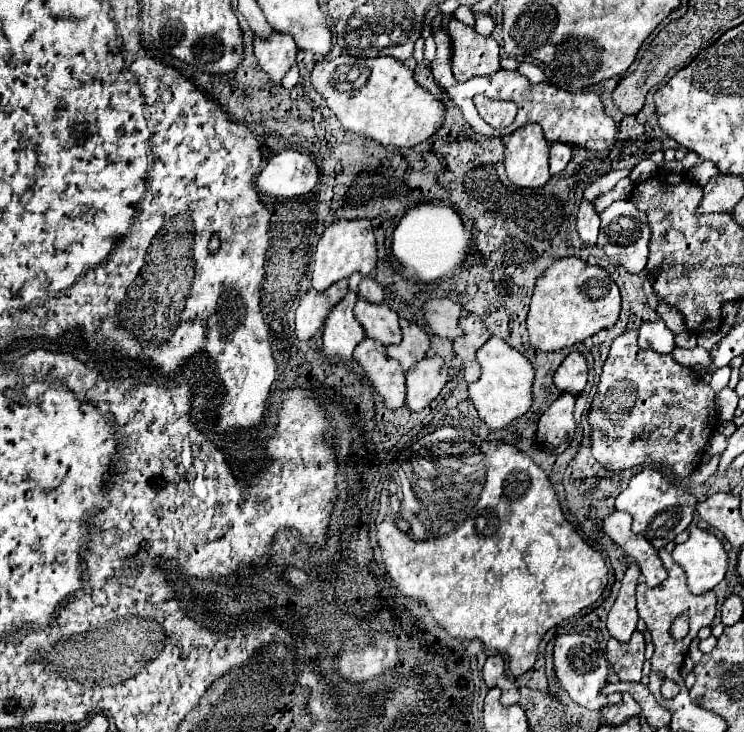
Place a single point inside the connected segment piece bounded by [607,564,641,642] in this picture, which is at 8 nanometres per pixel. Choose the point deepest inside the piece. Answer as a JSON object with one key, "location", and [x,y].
{"location":[622,619]}

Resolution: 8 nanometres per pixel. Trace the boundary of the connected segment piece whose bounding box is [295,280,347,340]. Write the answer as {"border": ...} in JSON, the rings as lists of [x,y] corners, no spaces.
{"border":[[[347,280],[335,282],[325,292],[315,292],[313,288],[307,292],[307,296],[299,302],[299,308],[295,312],[295,334],[299,340],[313,338],[319,330],[325,326],[325,318],[341,302],[341,298],[347,294]]]}

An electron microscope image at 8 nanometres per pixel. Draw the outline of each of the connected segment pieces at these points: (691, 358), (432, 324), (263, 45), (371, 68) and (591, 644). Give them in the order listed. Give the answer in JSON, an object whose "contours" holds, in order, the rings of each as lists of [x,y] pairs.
{"contours":[[[[675,348],[673,352],[671,352],[671,356],[677,360],[677,362],[681,362],[683,366],[705,366],[709,372],[713,372],[715,370],[715,366],[711,366],[711,360],[709,360],[709,352],[705,350],[705,348],[693,348],[693,350],[681,350],[681,348]]],[[[433,298],[423,304],[423,320],[431,328],[435,336],[457,338],[461,336],[461,328],[457,324],[461,316],[461,306],[449,298]]],[[[273,32],[269,40],[255,38],[255,58],[275,84],[279,84],[291,66],[295,66],[295,56],[297,46],[289,34]]],[[[341,54],[335,60],[317,62],[311,72],[313,88],[325,98],[345,130],[367,136],[383,146],[413,148],[425,142],[443,120],[443,104],[421,88],[413,72],[395,58],[353,58]]],[[[565,634],[565,636],[559,636],[555,640],[553,666],[555,666],[555,676],[561,682],[561,686],[583,708],[599,710],[599,708],[603,708],[605,705],[617,704],[622,700],[620,693],[612,693],[606,696],[601,695],[601,688],[605,688],[605,684],[607,684],[609,664],[607,664],[607,658],[605,658],[605,652],[601,650],[601,646],[593,638],[589,638],[585,634]]]]}

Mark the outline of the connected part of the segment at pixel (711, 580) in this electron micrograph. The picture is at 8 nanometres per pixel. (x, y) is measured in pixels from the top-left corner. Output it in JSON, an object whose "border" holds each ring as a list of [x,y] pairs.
{"border":[[[691,526],[689,540],[677,544],[671,556],[685,570],[693,594],[705,594],[725,578],[727,554],[723,542],[707,530]]]}

